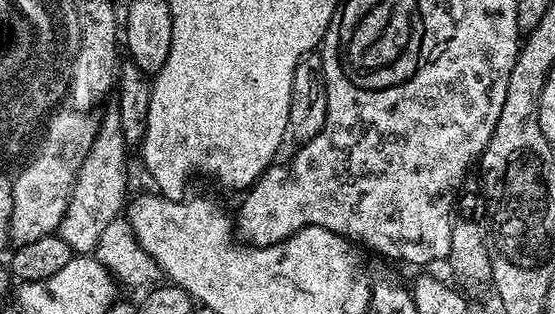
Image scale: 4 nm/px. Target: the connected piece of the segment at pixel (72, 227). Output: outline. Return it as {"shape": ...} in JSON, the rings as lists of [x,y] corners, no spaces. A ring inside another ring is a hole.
{"shape":[[[110,106],[105,113],[100,113],[97,137],[91,146],[91,150],[83,158],[83,166],[77,171],[77,181],[73,187],[71,202],[67,206],[67,212],[63,214],[59,229],[59,235],[63,238],[63,242],[67,242],[67,246],[71,246],[74,253],[92,253],[99,242],[99,238],[103,235],[103,230],[110,225],[113,219],[122,215],[123,209],[127,204],[125,191],[129,188],[129,176],[125,173],[125,151],[127,151],[127,145],[123,122],[121,121],[121,109],[116,106]]]}

